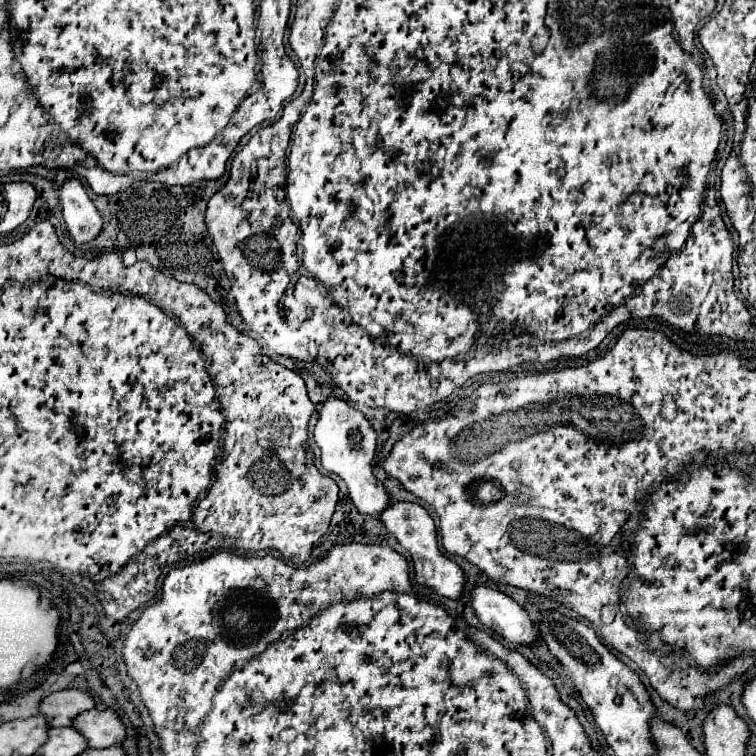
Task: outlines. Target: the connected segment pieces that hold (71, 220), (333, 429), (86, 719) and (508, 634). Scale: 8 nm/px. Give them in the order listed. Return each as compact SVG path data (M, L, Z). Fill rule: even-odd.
M68 178L64 182L64 186L60 188L60 204L70 236L78 244L86 244L100 234L102 216L98 214L94 202L86 194L86 188L80 180Z
M328 398L328 402L322 406L318 416L314 428L314 440L322 450L322 468L338 474L346 482L348 496L358 508L358 512L378 518L384 512L384 508L390 506L390 494L382 486L382 482L372 476L376 432L370 426L370 422L364 418L364 414L352 408L348 402L342 402L338 398Z
M92 708L82 712L74 720L74 728L86 736L90 748L104 748L126 740L126 726L112 708Z
M478 586L472 592L472 608L486 628L492 628L510 644L532 646L538 640L538 630L528 612L504 592Z

